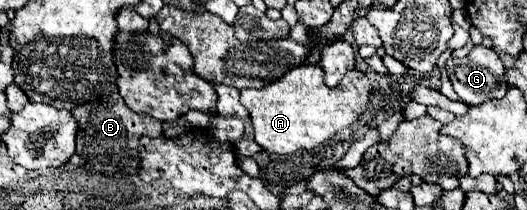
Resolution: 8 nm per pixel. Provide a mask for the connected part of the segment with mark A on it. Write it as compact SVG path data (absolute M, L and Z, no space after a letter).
M318 64L298 66L260 90L240 90L240 100L252 116L256 144L262 152L278 156L312 150L342 128L348 128L366 110L368 96L370 82L364 72L350 70L338 86L328 88L324 84L324 70Z

